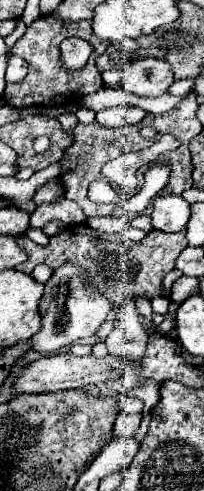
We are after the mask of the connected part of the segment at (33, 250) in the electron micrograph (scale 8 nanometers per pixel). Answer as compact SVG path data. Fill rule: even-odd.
M70 224L64 232L52 238L46 248L34 244L26 236L18 238L18 242L28 252L28 260L20 264L16 270L30 274L38 264L56 268L64 260L76 262L78 266L84 266L88 270L88 276L92 276L96 290L100 290L106 298L112 298L112 302L116 302L116 308L122 304L126 294L148 296L148 298L162 294L162 278L174 268L176 258L188 246L184 232L168 234L168 232L156 230L156 232L150 232L142 242L132 242L132 240L124 242L122 234L102 234L98 230L92 230L86 224ZM132 278L136 278L136 282L132 282Z

